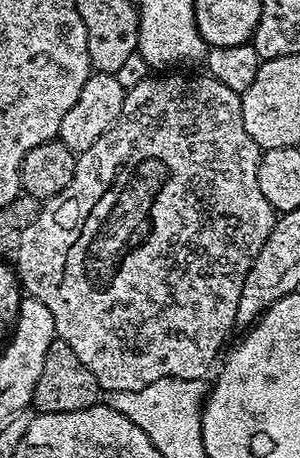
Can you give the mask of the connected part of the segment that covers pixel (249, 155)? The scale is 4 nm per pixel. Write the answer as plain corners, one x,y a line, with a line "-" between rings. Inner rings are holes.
182,74
167,75
170,76
167,80
147,78
144,82
126,89
124,106
118,121
91,148
80,153
76,162
76,174
72,174
72,182
68,182
68,186
64,190
60,190
60,194
56,194
51,200
45,201
40,214
36,218
36,222
32,222
32,226
28,226
28,230
24,230
17,237
18,264
16,263
16,271
25,295
36,298
40,302
44,302
44,306
48,306
48,310
52,314
55,337
65,342
68,346
72,346
73,352
76,353
76,358
80,358
80,362
84,362
84,366
88,366
88,370
92,370
92,378
96,378
99,389
106,394
116,391
142,390
145,387
151,386
154,382
159,382
161,379
190,380
209,377
210,367
213,366
214,359
218,356
218,351
220,351
219,356
223,351
222,343
225,342
226,335
232,330
235,331
236,306
240,306
240,290
244,290
244,278
248,278
248,270
252,270
252,262
256,262
256,254
260,254
264,242
268,242
268,234
272,234
274,229
276,213
268,202
268,198
264,198
264,193
260,191
260,182
258,181
258,167
260,166
263,149
258,147
258,144
252,138
252,134
248,134
248,130
244,130
241,95
228,90
228,86
224,86
224,82
216,82
208,74
201,74
202,76
178,75

